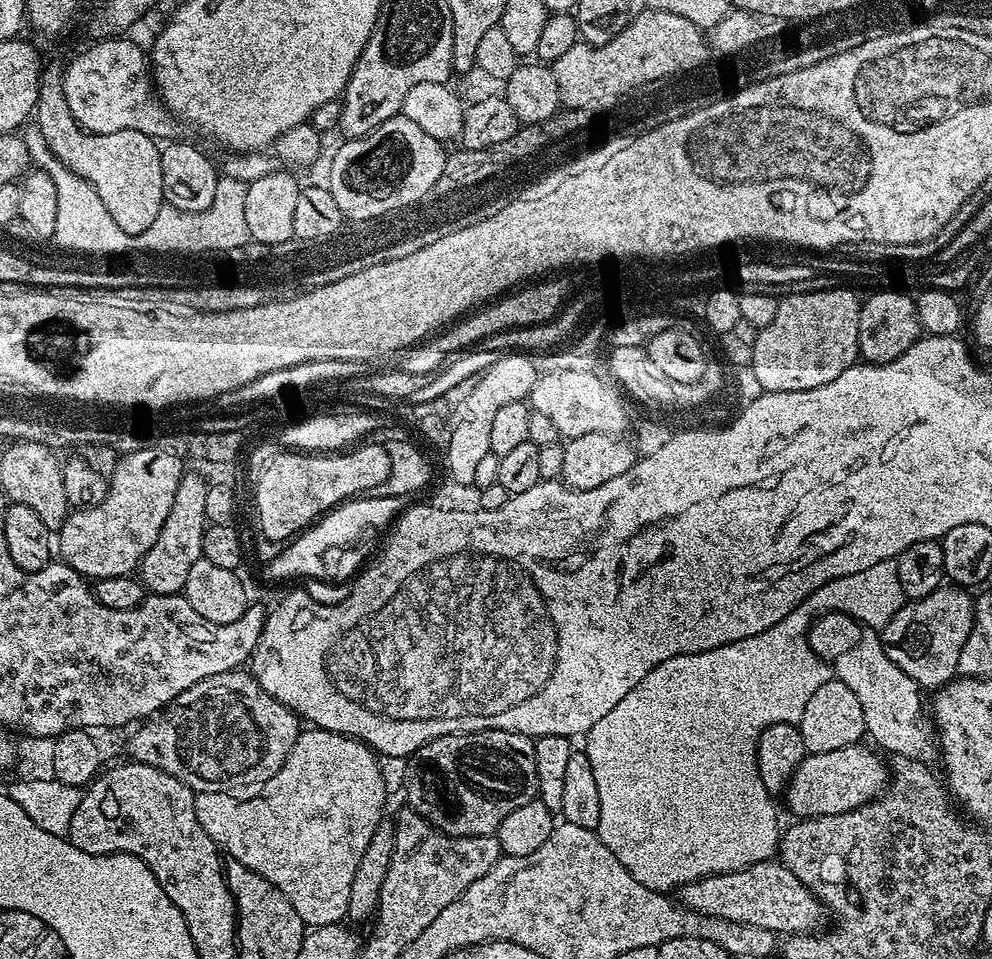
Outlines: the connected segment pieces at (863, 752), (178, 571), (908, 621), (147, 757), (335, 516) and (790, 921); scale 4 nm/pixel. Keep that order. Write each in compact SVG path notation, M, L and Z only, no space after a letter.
M864 742L842 746L842 750L805 755L798 770L794 770L786 789L789 810L796 818L837 816L863 804L869 804L871 800L877 799L890 783L890 768L883 758L885 759L879 751L873 750Z
M192 470L185 471L178 482L178 494L174 494L174 506L166 514L166 522L150 550L140 559L139 579L149 593L158 596L175 596L183 593L190 566L203 554L203 536L209 523L206 518L206 490L209 481L195 476Z
M941 586L934 594L926 594L926 598L908 600L882 630L890 662L894 662L898 670L910 674L921 689L939 690L957 675L958 658L962 646L966 646L966 638L970 638L976 613L974 596L968 592L971 591L960 586Z
M237 670L202 678L202 682L178 694L178 698L168 703L159 715L141 723L136 730L128 740L128 752L132 755L129 757L135 763L149 764L166 774L177 776L195 793L232 792L239 784L259 786L278 774L294 742L300 737L302 720L291 708L266 694L251 671Z
M364 494L359 498L345 500L295 537L281 556L274 557L265 566L264 576L268 580L280 580L285 572L288 576L313 576L316 580L351 581L373 555L372 547L375 546L380 531L384 527L387 529L405 508L406 500L402 496L372 497Z
M775 859L763 860L754 866L746 866L737 872L730 874L718 874L708 876L704 880L695 880L692 884L686 884L678 892L679 903L684 904L690 910L701 912L714 918L726 918L730 922L742 922L750 926L762 926L766 930L777 934L808 934L820 924L820 919L826 916L826 909L810 890L806 888L787 869L787 866Z

